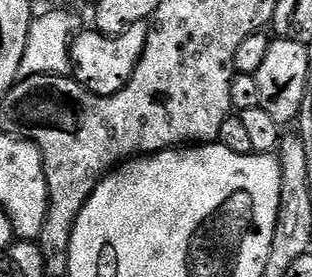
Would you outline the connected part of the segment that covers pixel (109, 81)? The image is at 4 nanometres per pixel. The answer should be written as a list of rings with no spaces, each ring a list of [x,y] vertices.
[[[147,23],[133,25],[132,28],[120,35],[102,35],[94,29],[80,30],[71,41],[71,71],[75,82],[81,84],[86,91],[93,92],[94,95],[121,93],[121,89],[125,89],[125,85],[129,85],[129,81],[133,77],[133,73],[141,61],[141,53],[145,53],[148,30]]]

